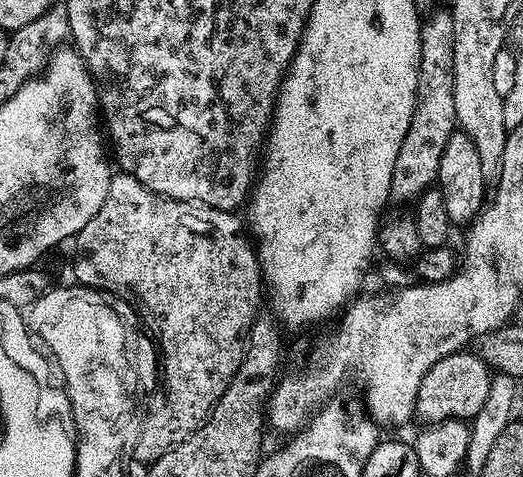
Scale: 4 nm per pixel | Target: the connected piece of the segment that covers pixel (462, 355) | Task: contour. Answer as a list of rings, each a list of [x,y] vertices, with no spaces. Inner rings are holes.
[[[469,349],[459,350],[454,355],[435,361],[435,365],[427,369],[419,385],[417,400],[413,405],[416,418],[421,418],[425,425],[448,419],[472,420],[479,409],[483,409],[483,401],[487,401],[490,378],[489,364],[484,363],[480,355]]]

